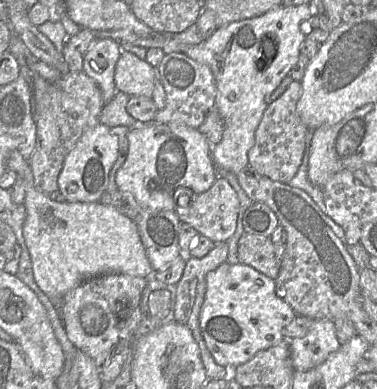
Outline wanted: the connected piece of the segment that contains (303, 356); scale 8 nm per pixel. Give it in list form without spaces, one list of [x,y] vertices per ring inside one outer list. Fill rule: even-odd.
[[[313,320],[304,337],[290,341],[294,370],[305,372],[317,367],[341,345],[333,320]]]

